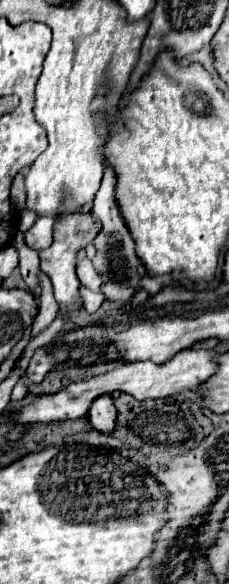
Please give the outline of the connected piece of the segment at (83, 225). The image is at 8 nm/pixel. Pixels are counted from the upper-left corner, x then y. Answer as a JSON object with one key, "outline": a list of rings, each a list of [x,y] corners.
{"outline":[[[75,211],[71,215],[59,215],[55,219],[55,229],[53,229],[53,243],[51,247],[39,251],[41,257],[41,271],[49,275],[53,289],[55,289],[55,299],[61,305],[61,315],[71,317],[75,311],[81,309],[81,299],[79,299],[79,279],[75,275],[75,265],[77,265],[77,253],[89,245],[95,235],[99,235],[99,219],[93,215],[93,211]]]}

